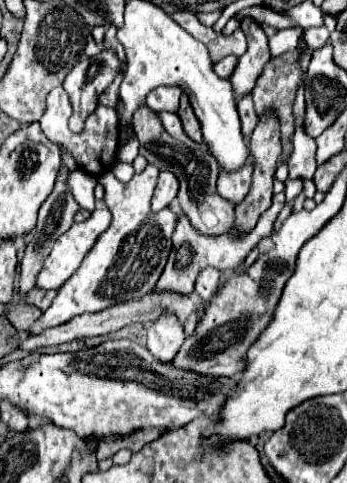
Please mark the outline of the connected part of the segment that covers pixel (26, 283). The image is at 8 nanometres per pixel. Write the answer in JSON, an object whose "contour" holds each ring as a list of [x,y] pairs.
{"contour":[[[62,169],[62,171],[60,171],[60,177],[58,177],[58,181],[56,181],[56,185],[54,185],[54,191],[52,191],[52,193],[48,195],[48,199],[42,203],[42,207],[40,207],[40,211],[38,211],[38,223],[36,223],[36,227],[34,227],[34,231],[32,231],[32,239],[30,239],[30,243],[26,245],[24,257],[22,257],[22,261],[20,261],[20,279],[18,279],[18,301],[20,301],[20,303],[26,303],[28,291],[36,287],[36,275],[40,273],[40,269],[42,269],[42,265],[44,265],[44,261],[46,261],[50,249],[52,249],[52,245],[56,243],[56,239],[58,239],[64,231],[70,229],[76,211],[80,209],[78,203],[74,201],[74,197],[70,195],[66,183],[64,183],[64,181],[66,181],[66,175],[68,175],[68,171]]]}

